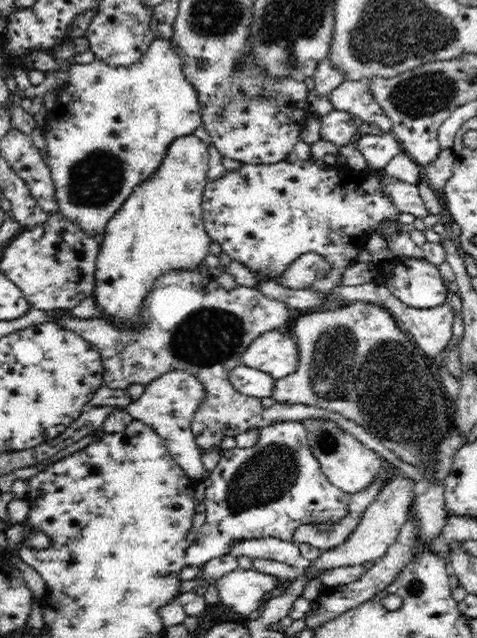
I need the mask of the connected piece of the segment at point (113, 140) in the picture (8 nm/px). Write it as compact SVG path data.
M156 38L145 51L143 58L131 66L113 67L97 60L90 64L80 64L72 61L68 73L69 78L57 90L55 106L49 110L42 128L46 141L43 150L47 152L46 162L52 175L55 197L57 197L57 213L61 213L63 217L75 223L79 229L94 238L95 236L104 235L107 223L113 218L114 214L121 210L122 204L129 198L133 190L137 189L137 186L141 186L143 182L149 182L157 174L157 170L161 170L161 163L169 152L169 146L173 146L173 142L179 140L179 138L195 134L195 131L203 126L203 115L201 115L197 89L184 73L181 57L174 49L174 44L170 39Z

